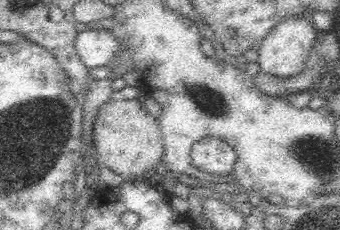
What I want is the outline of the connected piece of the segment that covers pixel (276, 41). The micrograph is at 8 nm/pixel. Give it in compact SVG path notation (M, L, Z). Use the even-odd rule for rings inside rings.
M309 17L306 18L307 20L303 20L303 18L301 18L301 20L295 20L295 18L293 18L293 20L281 22L281 24L275 26L271 32L268 32L267 36L265 36L265 38L263 38L263 40L256 46L256 51L259 55L259 58L257 58L257 65L264 74L270 74L279 78L288 79L305 70L306 61L314 49L316 44L316 36L318 34L310 25Z

